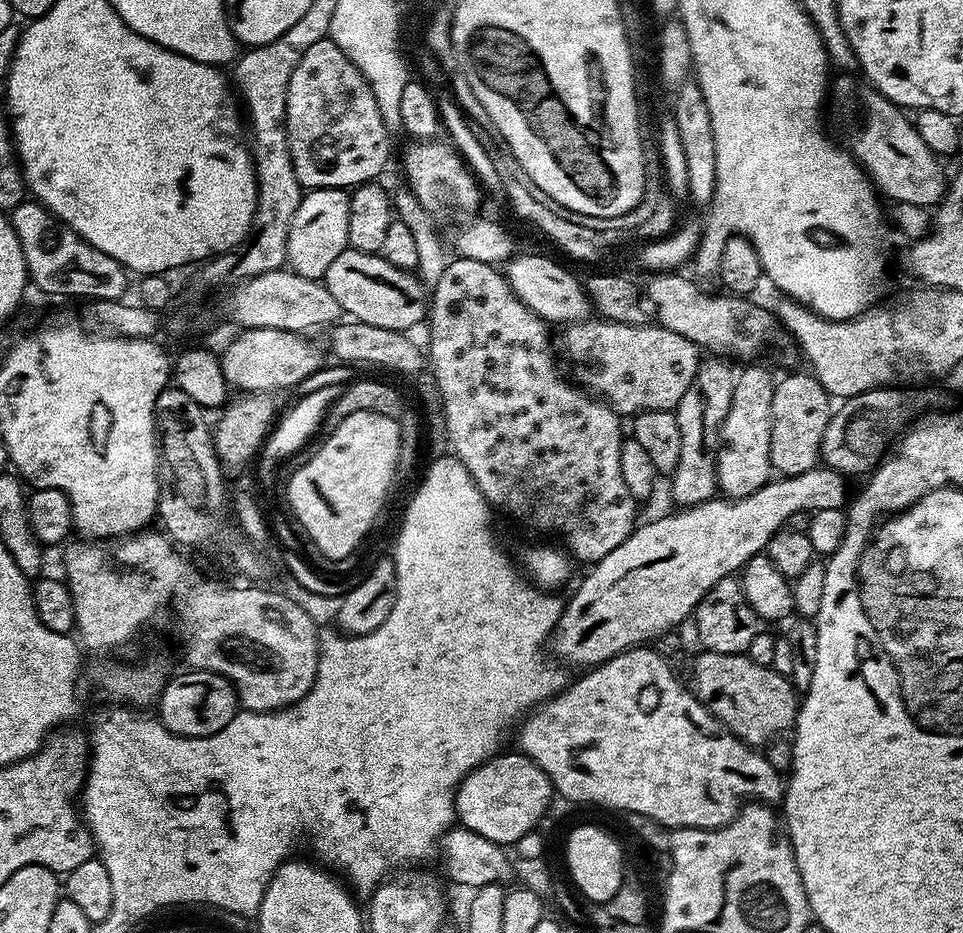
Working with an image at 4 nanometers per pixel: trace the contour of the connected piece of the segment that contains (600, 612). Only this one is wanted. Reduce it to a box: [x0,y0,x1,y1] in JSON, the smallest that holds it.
[551,466,850,670]

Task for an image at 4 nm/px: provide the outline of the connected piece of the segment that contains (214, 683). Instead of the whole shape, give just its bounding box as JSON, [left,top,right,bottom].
[158,670,242,736]

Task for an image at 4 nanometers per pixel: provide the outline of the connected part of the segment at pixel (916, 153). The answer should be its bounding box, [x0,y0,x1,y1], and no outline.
[830,74,946,209]

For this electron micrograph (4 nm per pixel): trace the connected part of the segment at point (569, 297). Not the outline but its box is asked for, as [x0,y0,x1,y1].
[506,255,594,326]

